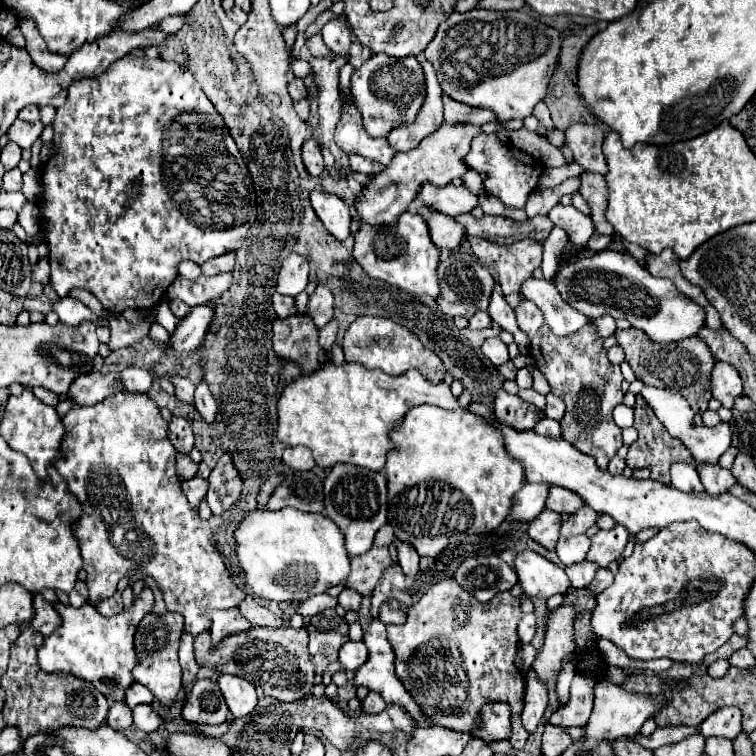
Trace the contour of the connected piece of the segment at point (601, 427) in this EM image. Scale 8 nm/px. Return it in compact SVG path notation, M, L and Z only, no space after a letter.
M528 300L516 306L516 318L520 330L524 330L530 338L532 358L548 380L552 394L560 396L566 404L566 414L560 420L562 440L570 442L578 452L592 456L596 460L596 466L606 470L610 458L614 458L618 448L622 446L620 428L612 420L614 406L620 404L624 398L624 392L620 390L620 384L624 380L620 366L608 362L602 338L596 334L596 328L592 324L580 328L570 336L560 338L552 334L552 330L548 330L540 308Z

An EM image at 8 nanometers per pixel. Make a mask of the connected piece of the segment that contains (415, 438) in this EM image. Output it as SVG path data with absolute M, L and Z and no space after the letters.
M414 406L406 412L406 416L400 420L398 426L392 428L390 432L390 440L394 442L394 450L388 452L386 458L386 480L388 480L388 522L394 528L394 536L400 542L408 542L416 548L416 552L420 556L436 556L440 554L440 550L444 550L450 542L454 542L456 538L462 536L470 536L470 534L488 534L494 528L498 528L510 510L510 502L512 496L524 486L526 478L524 478L524 468L520 466L520 462L516 462L514 458L510 458L504 450L504 442L500 438L500 432L492 430L486 422L482 422L480 418L472 416L472 412L468 410L440 410L438 406Z

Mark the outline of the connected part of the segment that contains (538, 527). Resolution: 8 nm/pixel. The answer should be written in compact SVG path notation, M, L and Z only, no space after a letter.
M544 510L538 518L534 518L528 526L528 536L532 540L536 540L538 544L542 544L548 550L554 550L556 542L558 542L558 530L560 530L562 518L560 514L552 512L552 510Z

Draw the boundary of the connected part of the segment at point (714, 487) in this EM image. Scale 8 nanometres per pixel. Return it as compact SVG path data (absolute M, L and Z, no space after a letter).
M718 464L716 466L702 466L698 474L700 474L700 480L702 480L706 492L712 496L726 494L728 488L732 488L736 484L736 478L730 474L730 470L722 470Z

